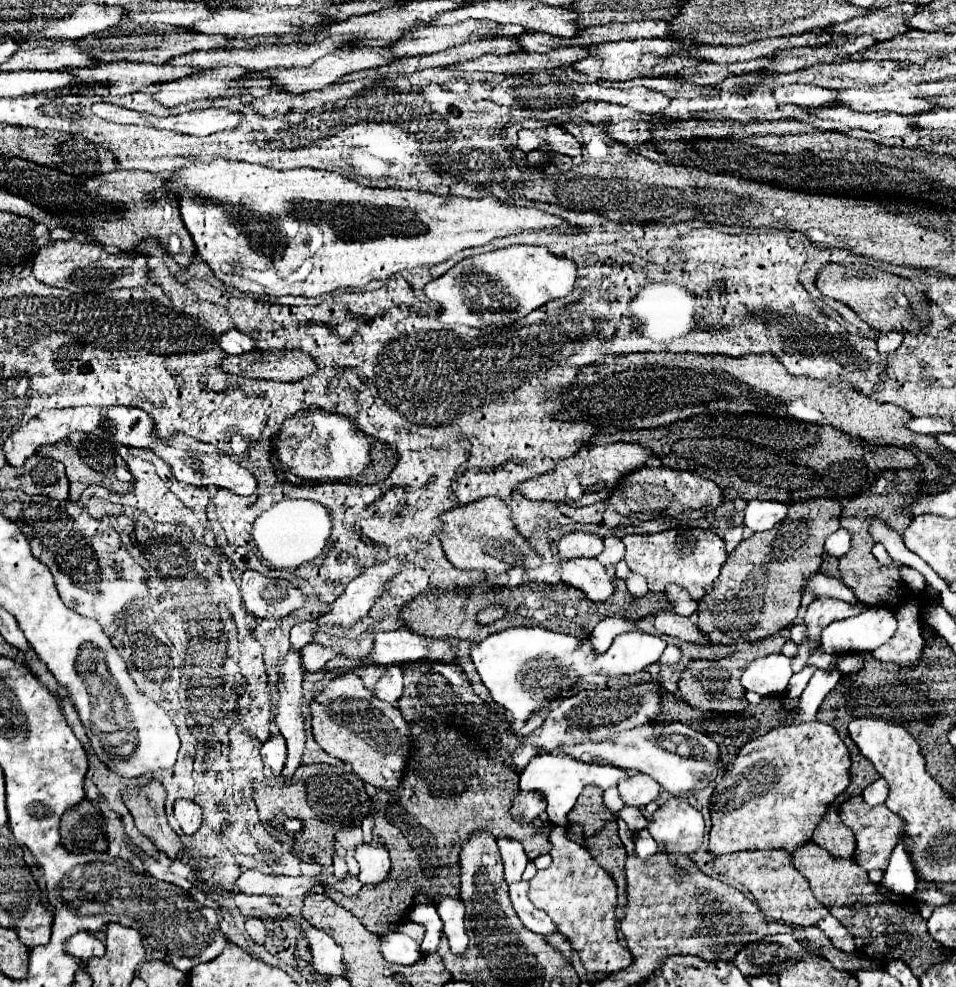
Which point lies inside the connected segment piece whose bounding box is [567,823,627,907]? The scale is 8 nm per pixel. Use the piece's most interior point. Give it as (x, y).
(608, 851)

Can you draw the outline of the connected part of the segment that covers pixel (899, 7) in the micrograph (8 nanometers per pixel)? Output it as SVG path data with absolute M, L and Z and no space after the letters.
M897 3L889 5L887 9L877 9L865 17L855 17L853 21L831 25L827 31L831 33L845 33L845 35L873 35L879 41L893 39L911 31L907 21L911 15L917 13L917 5L913 3Z

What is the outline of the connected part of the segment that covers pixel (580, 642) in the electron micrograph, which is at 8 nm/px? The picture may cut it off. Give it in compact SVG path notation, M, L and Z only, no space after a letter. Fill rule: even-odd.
M513 627L501 633L489 635L471 651L481 681L489 689L495 703L505 707L515 721L531 719L541 707L547 707L561 693L571 691L583 677L621 677L643 671L655 663L665 641L643 631L631 631L617 635L613 645L605 653L595 653L589 639L577 639L573 635L561 635L543 627ZM545 693L545 697L541 697Z

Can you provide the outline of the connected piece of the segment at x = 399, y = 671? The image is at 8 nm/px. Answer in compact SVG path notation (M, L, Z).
M393 663L387 667L381 681L375 685L373 691L381 701L387 701L391 705L397 705L397 701L403 695L403 667L399 663Z

